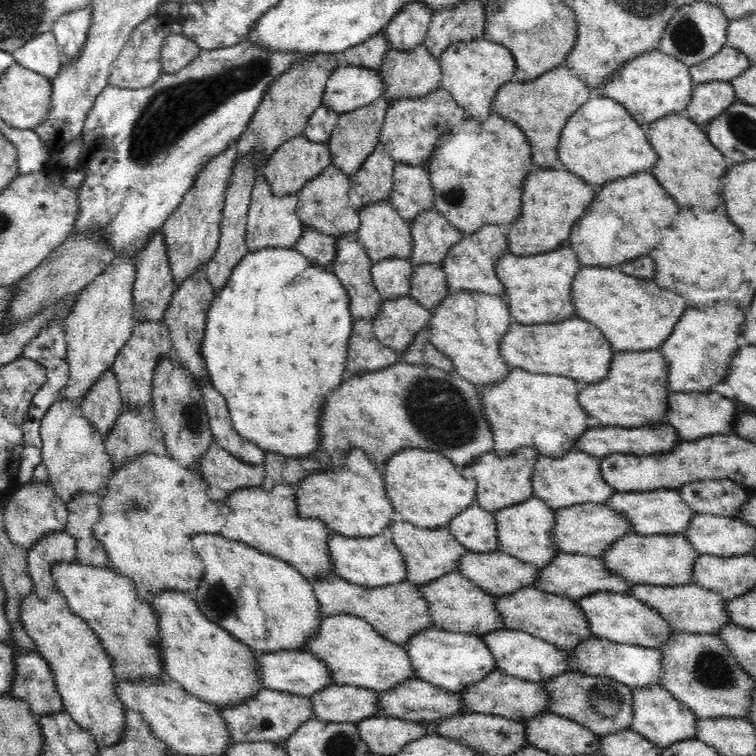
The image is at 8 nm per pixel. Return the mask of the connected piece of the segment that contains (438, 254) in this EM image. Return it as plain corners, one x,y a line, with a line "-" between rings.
438,209
419,212
411,220
410,229
413,247
409,261
415,267
428,263
440,265
449,248
464,235

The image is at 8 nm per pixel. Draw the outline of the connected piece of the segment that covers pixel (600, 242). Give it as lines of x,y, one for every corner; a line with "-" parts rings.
639,172
618,180
608,181
608,184
604,184
597,190
596,196
583,215
572,225
569,232
569,246
577,254
581,265
614,268
617,264
648,255
661,241
659,232
669,227
672,216
678,210
678,204
672,200
668,192
664,191
651,172

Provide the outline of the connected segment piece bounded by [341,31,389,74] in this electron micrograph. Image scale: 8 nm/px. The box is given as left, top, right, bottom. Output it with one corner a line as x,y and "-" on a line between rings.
380,31
372,34
363,43
347,48
341,56
346,64
352,67
370,68
379,74
384,62
384,56
388,52
388,47
388,37
386,37
385,31

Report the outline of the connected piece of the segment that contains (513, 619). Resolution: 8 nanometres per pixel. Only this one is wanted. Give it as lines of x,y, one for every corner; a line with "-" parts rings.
533,586
517,588
515,591
496,597
496,611
502,617
506,629
528,632
562,650
573,649
593,635
582,609
576,605
575,600

